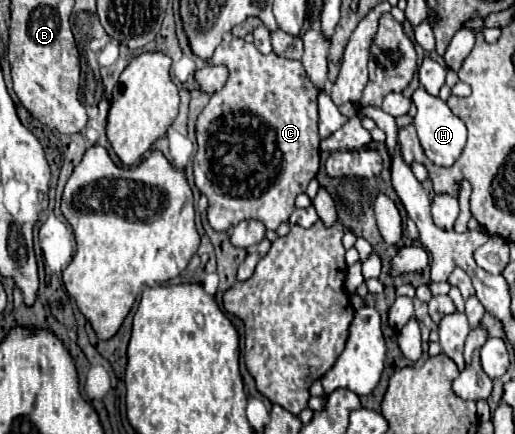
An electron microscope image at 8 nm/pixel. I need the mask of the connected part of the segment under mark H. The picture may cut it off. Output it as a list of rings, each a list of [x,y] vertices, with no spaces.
[[[417,87],[413,91],[413,103],[417,107],[417,115],[413,119],[413,125],[417,127],[417,135],[421,139],[421,145],[425,149],[425,155],[437,163],[437,165],[453,165],[455,159],[461,155],[465,141],[467,141],[467,127],[463,125],[463,121],[451,113],[451,109],[447,107],[447,103],[443,99],[439,99],[437,95],[427,93],[423,87]]]

